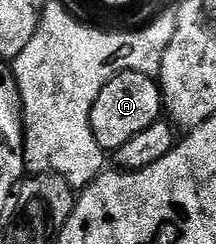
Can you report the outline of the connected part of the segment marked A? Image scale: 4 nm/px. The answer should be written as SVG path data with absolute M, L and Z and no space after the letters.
M121 72L103 90L99 90L99 98L95 98L95 106L91 110L91 126L95 134L95 142L104 148L106 153L116 153L135 134L143 134L147 126L162 119L163 101L161 85L156 79L142 72Z

